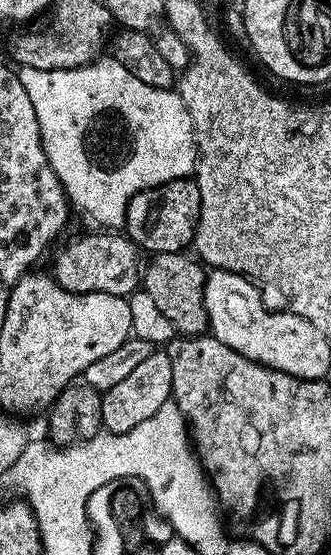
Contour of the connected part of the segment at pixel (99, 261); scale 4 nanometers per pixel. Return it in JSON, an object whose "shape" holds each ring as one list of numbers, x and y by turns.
{"shape":[[123,233,99,234,103,235,79,235,56,253,55,282,74,295,109,293,130,297,136,294,141,287,141,268,145,263,139,247]]}

